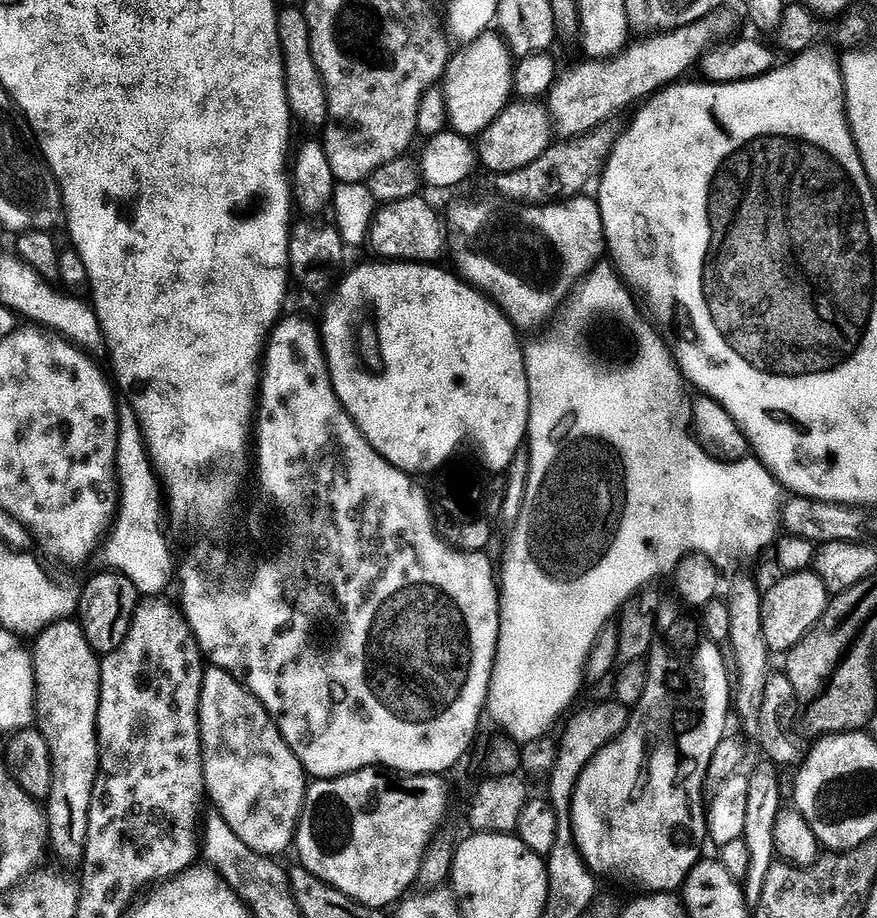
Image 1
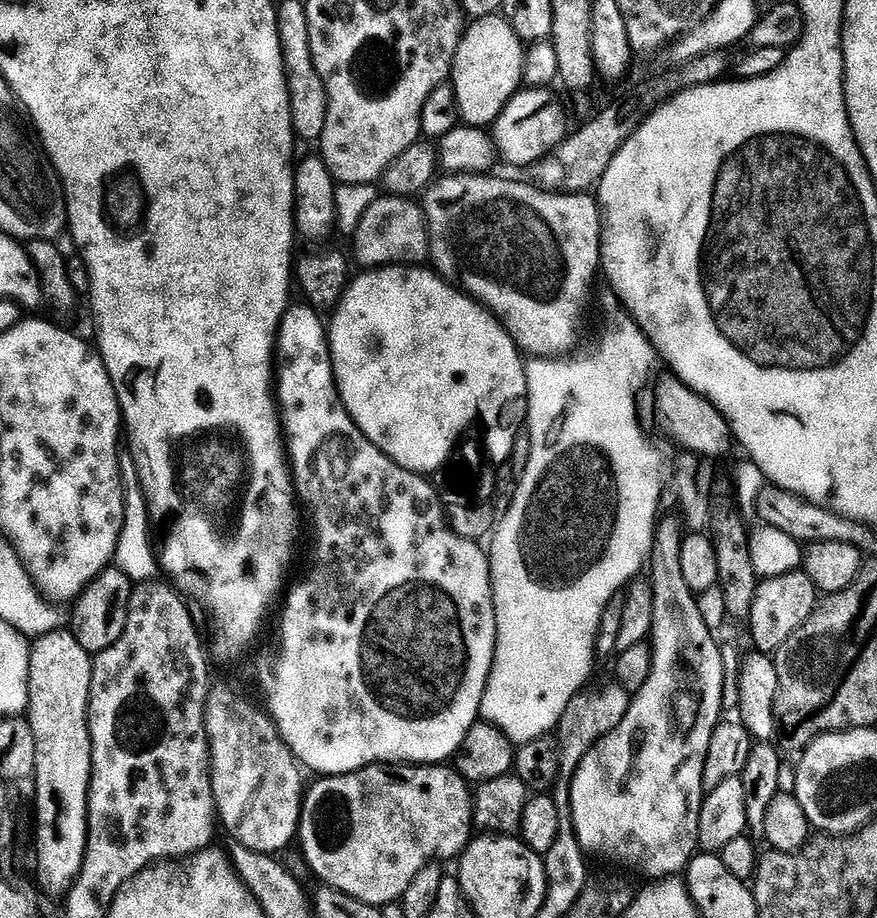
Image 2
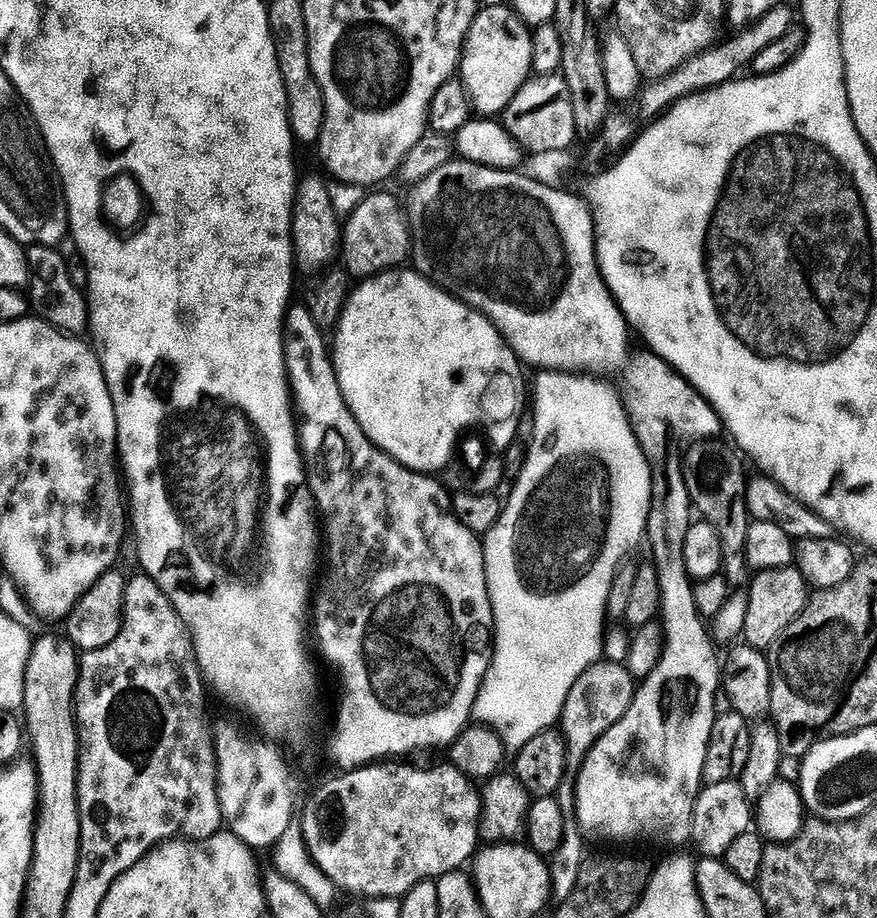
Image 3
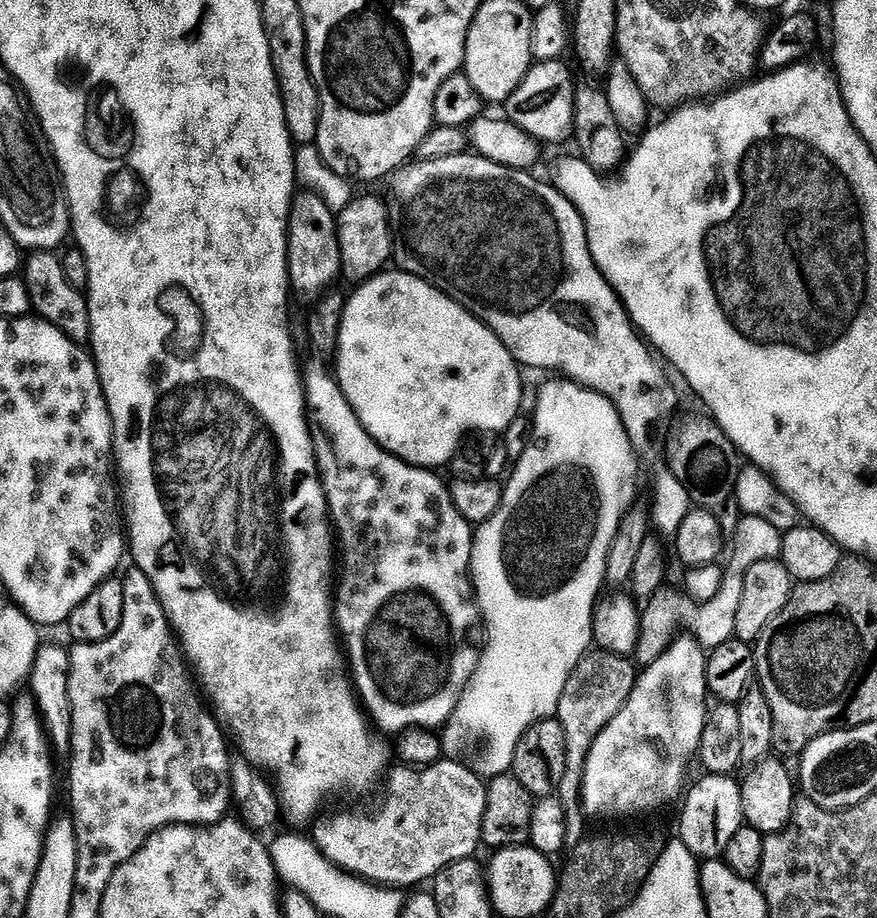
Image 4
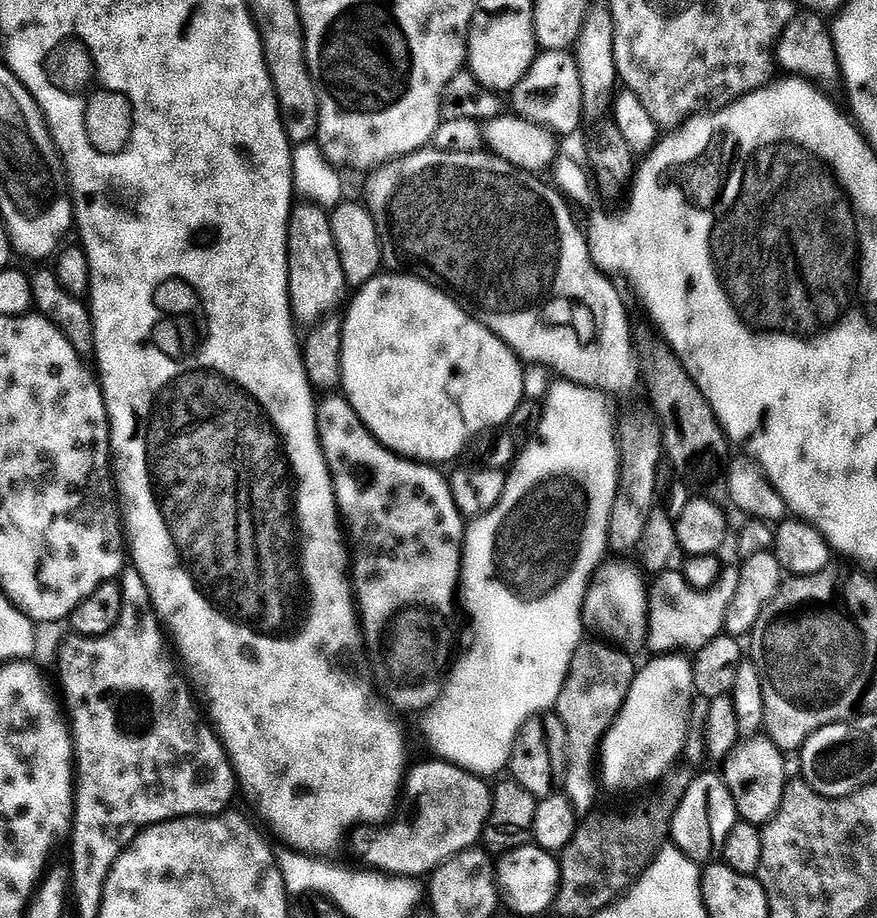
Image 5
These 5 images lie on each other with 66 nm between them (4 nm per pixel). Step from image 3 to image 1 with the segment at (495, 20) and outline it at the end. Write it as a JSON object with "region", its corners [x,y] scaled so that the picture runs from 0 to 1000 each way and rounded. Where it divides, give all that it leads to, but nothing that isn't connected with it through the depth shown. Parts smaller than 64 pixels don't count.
{"region":[[[555,35],[537,45],[526,60],[519,60],[511,69],[507,80],[506,101],[512,126],[512,136],[526,148],[540,150],[550,147],[555,139],[574,123],[584,105],[587,83],[586,60],[577,44],[566,35]]]}

